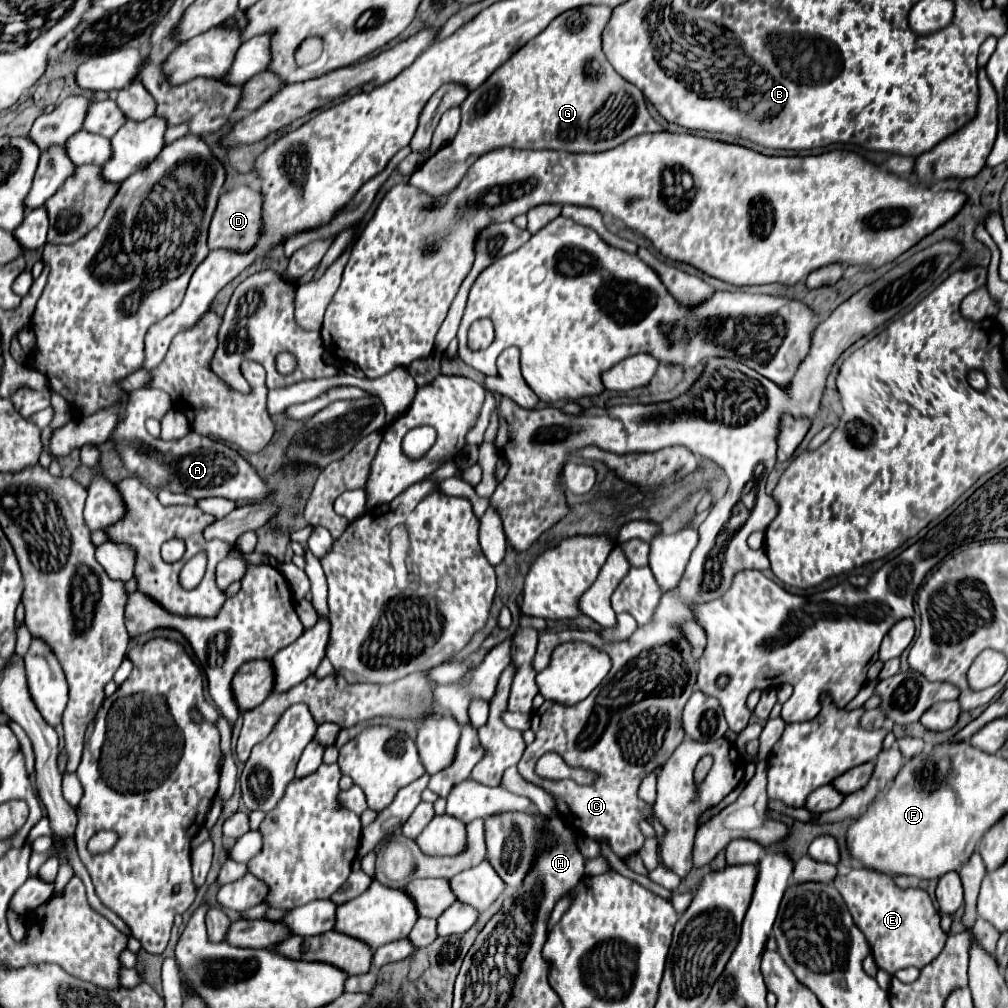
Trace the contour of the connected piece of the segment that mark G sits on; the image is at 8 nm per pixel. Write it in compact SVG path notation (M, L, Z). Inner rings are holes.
M584 5L584 7L570 9L570 11L562 13L562 15L558 15L540 35L536 35L536 37L534 37L532 41L528 41L520 51L516 51L502 67L498 67L498 69L488 77L488 83L484 83L484 87L478 87L476 91L472 91L472 93L466 97L466 101L462 103L462 127L460 127L460 131L458 131L456 137L448 143L448 147L442 147L440 151L436 151L432 157L426 159L424 165L420 165L420 167L412 173L410 185L416 187L416 189L420 189L420 191L424 191L424 193L428 193L428 195L432 195L432 197L442 197L442 195L446 195L446 193L450 193L450 191L454 191L454 189L458 187L458 183L462 181L462 177L466 175L466 171L472 167L472 163L474 163L480 155L484 155L484 153L488 153L488 151L492 151L492 149L500 149L500 147L514 147L514 149L558 149L558 151L570 151L570 153L606 151L606 149L612 149L612 147L616 147L616 145L628 141L628 139L634 137L634 135L662 131L662 125L658 125L658 123L652 119L652 115L648 113L646 103L644 103L644 95L642 95L634 85L630 85L628 81L624 81L624 79L614 71L614 67L608 63L606 55L602 53L600 35L602 35L602 31L604 31L604 27L606 27L606 23L608 23L608 19L610 19L610 13L612 13L612 9L606 7L606 5ZM618 91L622 91L622 93L628 95L628 125L624 125L626 129L612 129L610 135L598 135L598 133L594 133L594 129L592 129L592 133L590 133L590 123L588 123L588 121L594 117L594 113L598 113L598 111L602 109L602 105L608 101L608 97L610 97L610 95L616 95Z

